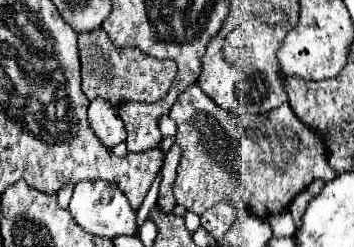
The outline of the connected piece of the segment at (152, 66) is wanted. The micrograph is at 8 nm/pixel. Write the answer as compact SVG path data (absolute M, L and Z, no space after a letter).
M102 28L82 32L78 48L82 62L82 90L88 100L94 100L94 96L106 96L108 100L114 100L114 104L122 104L124 100L158 102L168 94L178 72L174 60L158 60L137 48L114 46Z

